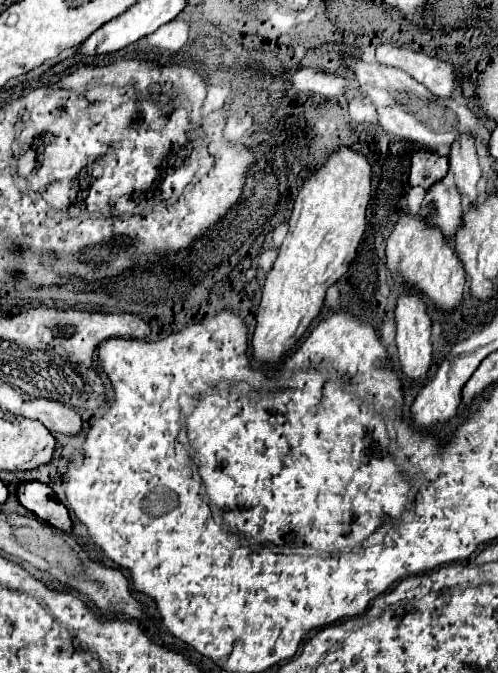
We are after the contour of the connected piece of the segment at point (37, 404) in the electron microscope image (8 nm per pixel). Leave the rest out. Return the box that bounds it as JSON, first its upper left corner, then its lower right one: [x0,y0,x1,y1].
[22,399,82,435]

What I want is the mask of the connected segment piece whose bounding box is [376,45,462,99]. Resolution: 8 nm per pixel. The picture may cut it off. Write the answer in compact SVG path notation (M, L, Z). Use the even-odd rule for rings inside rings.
M378 45L376 59L382 65L394 65L410 73L418 83L426 85L426 89L430 89L430 93L434 93L436 97L450 99L454 93L462 89L454 69L436 57L428 57L424 53L414 53L410 49L394 45Z

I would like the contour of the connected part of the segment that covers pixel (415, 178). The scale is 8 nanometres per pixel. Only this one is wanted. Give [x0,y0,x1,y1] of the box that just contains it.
[410,151,448,189]

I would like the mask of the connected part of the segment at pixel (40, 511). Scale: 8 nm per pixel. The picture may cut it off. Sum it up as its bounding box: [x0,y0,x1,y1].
[18,481,72,531]

